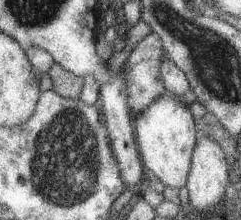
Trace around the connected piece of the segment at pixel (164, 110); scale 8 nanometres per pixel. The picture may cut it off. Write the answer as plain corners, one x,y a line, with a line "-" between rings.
163,90
143,112
132,119
132,123
137,152
144,169
159,179
165,187
179,189
185,187
191,152
198,135
188,108
174,99
169,90

